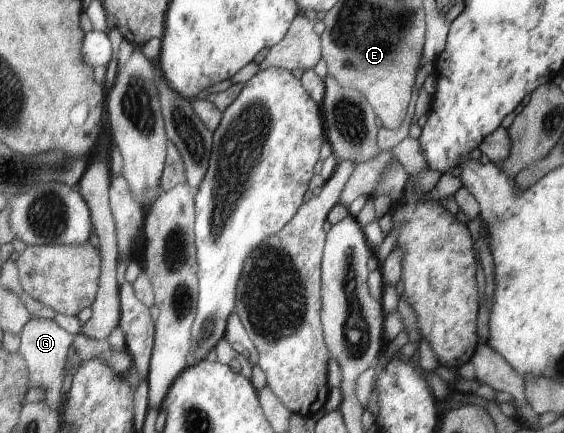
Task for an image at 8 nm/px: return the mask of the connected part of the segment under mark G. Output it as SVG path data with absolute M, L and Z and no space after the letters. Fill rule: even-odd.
M32 317L23 328L20 335L21 343L19 352L27 360L30 369L30 387L40 387L45 391L45 401L51 409L62 412L65 406L63 393L63 367L67 365L67 356L73 350L76 334L69 333L61 327L54 319Z

